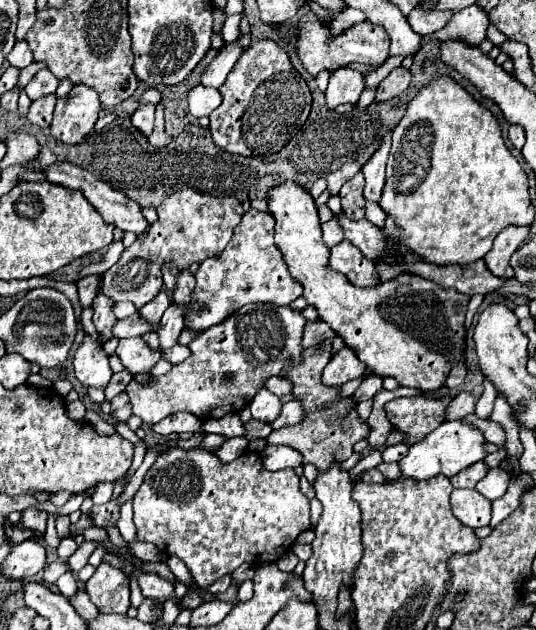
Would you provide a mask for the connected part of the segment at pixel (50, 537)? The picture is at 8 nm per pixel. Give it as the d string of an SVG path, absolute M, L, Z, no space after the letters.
M49 515L48 522L47 522L47 528L45 531L45 535L43 537L44 541L47 545L50 547L56 549L60 543L60 540L58 538L56 528L55 528L55 522L58 515Z

